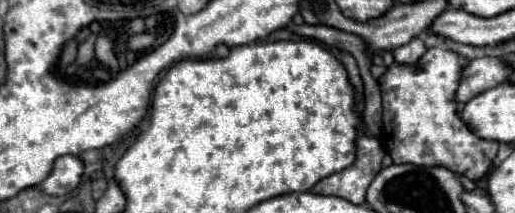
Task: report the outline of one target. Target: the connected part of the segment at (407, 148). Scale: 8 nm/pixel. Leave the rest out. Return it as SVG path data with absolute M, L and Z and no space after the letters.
M431 47L415 67L393 63L387 73L379 77L385 135L391 143L389 155L393 157L394 164L443 165L471 181L479 181L491 171L499 143L475 135L459 117L457 101L453 101L453 93L457 93L457 81L461 81L461 69L465 69L465 65L467 63L459 53L443 47Z

